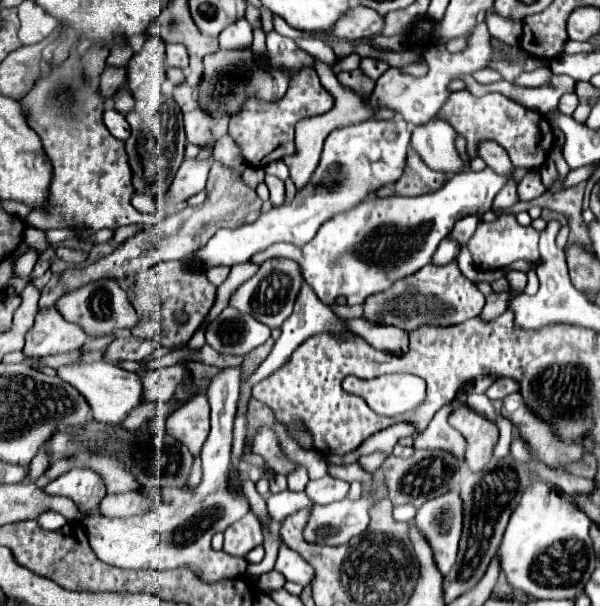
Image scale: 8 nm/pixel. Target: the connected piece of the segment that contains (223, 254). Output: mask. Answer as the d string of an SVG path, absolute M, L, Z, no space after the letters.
M368 119L368 121L362 121L358 125L350 125L350 127L332 131L328 135L328 139L324 141L322 159L320 159L312 179L294 195L294 199L290 203L286 203L282 207L276 207L276 209L270 209L268 213L260 215L254 223L244 225L240 229L218 229L214 233L214 237L208 241L208 245L202 251L198 251L192 259L202 261L204 267L236 265L236 263L248 261L254 253L264 251L268 245L278 243L278 241L286 241L286 243L294 243L294 245L308 243L314 237L314 233L320 229L320 225L324 221L328 221L330 217L334 217L334 213L344 213L344 209L352 209L354 205L358 205L358 201L362 201L362 197L368 197L368 195L376 193L386 183L398 181L398 177L402 175L402 171L406 167L408 145L410 145L410 133L408 133L406 121L394 123L394 121Z

